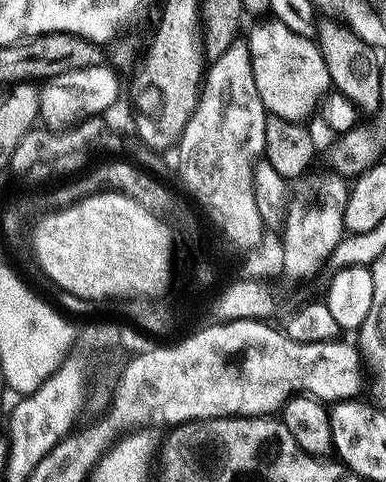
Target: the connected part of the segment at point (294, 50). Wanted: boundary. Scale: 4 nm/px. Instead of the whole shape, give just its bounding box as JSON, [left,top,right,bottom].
[247,21,331,123]

